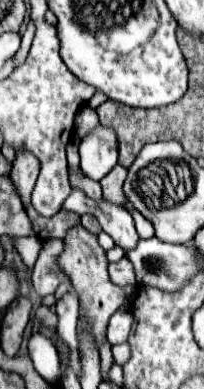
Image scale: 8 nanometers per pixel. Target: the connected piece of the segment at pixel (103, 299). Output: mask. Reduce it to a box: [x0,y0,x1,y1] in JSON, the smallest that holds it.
[59,224,135,346]

